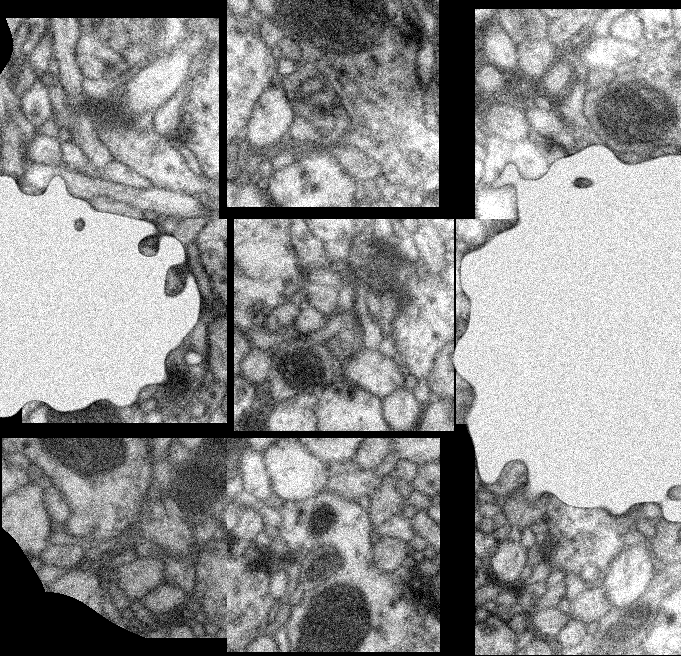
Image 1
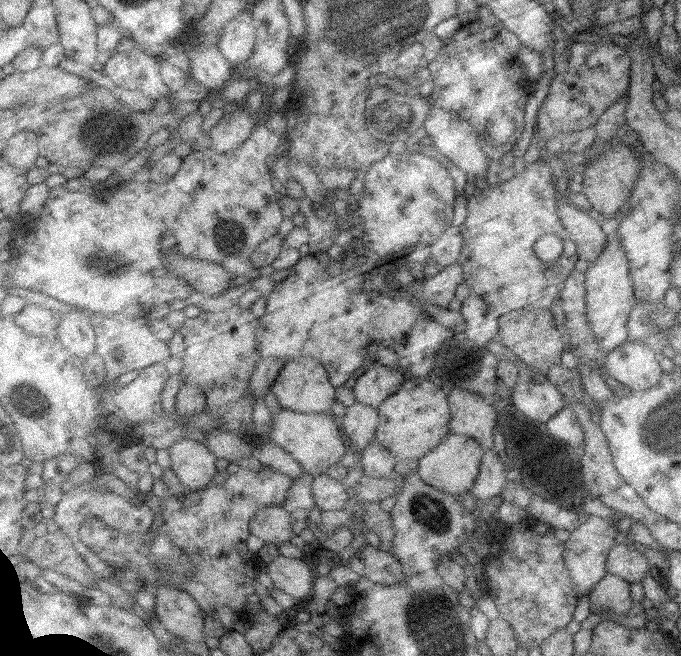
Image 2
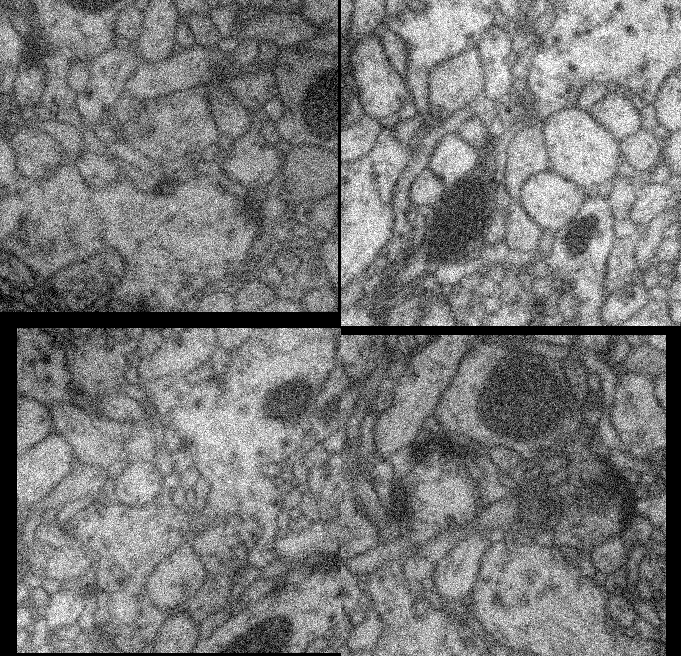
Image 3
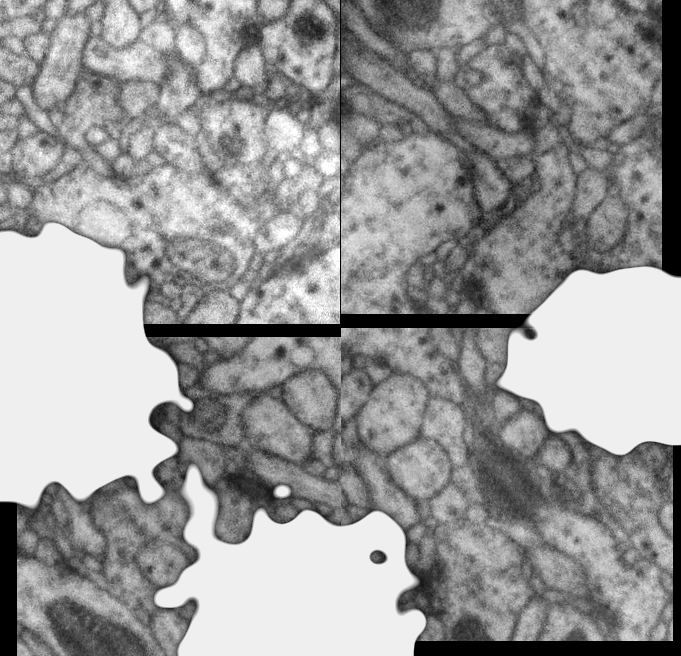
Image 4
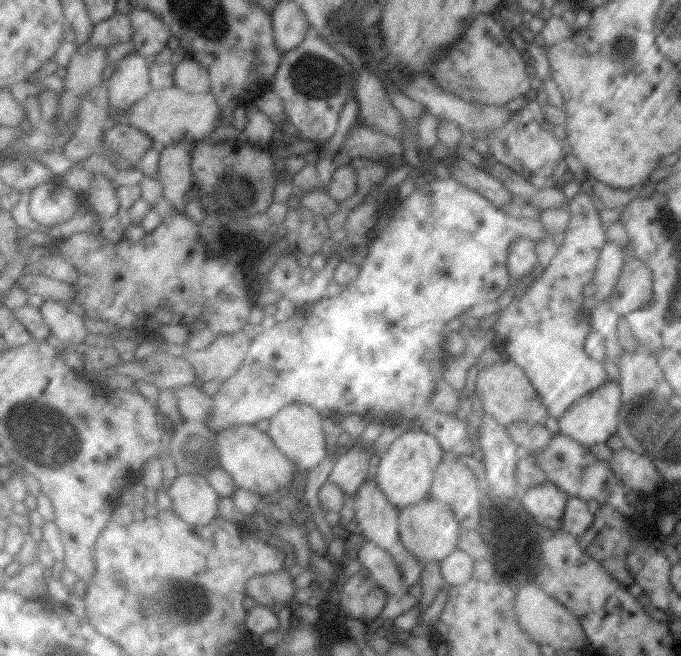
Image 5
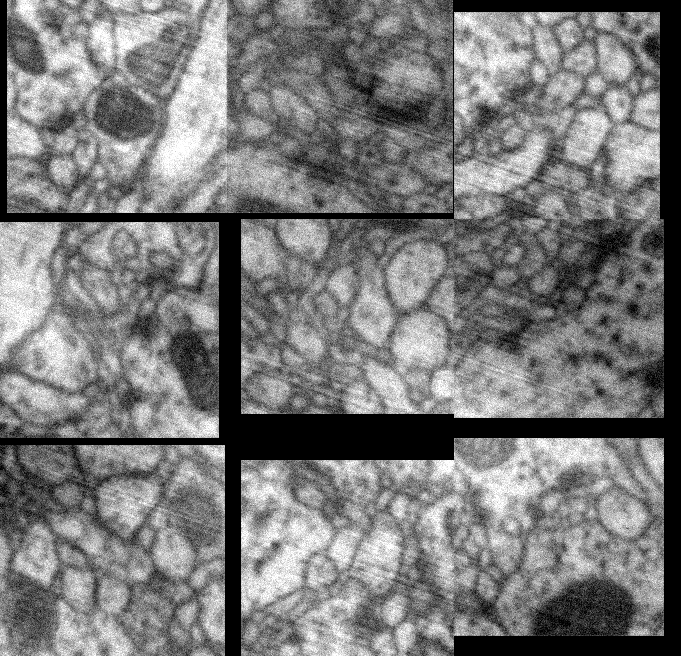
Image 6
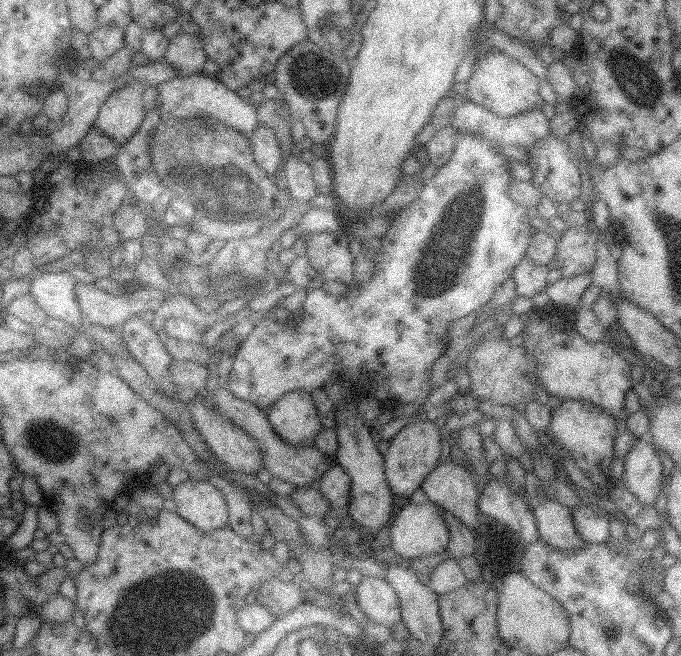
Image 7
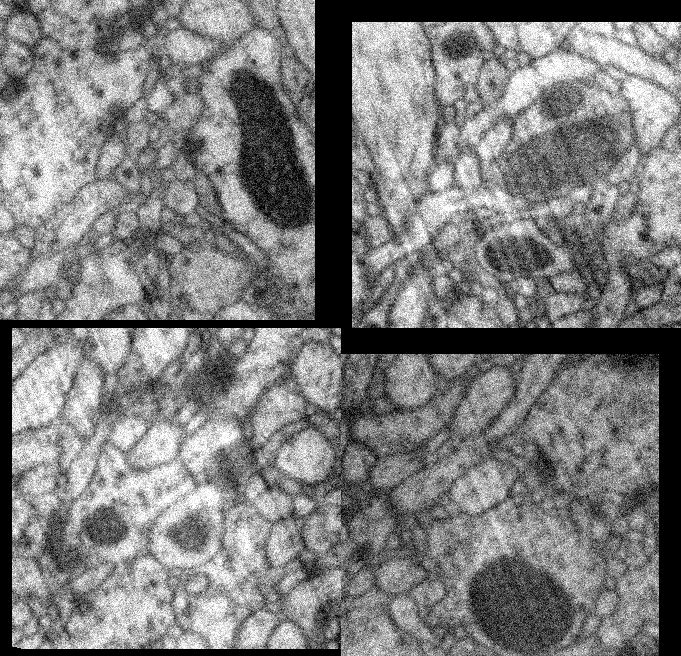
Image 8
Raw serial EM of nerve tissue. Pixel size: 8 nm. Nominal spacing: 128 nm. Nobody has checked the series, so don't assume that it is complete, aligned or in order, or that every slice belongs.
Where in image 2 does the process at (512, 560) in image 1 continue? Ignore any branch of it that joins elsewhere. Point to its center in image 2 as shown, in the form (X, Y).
(293, 576)

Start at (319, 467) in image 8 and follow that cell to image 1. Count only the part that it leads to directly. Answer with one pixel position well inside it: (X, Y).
(294, 474)

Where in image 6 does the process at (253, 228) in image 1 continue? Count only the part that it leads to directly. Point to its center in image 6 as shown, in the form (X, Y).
(334, 642)

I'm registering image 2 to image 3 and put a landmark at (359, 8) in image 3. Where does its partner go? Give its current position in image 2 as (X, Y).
(605, 241)

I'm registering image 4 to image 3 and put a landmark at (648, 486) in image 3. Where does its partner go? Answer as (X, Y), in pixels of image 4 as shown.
(300, 108)

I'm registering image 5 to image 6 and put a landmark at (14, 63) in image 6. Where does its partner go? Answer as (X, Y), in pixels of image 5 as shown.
(203, 35)

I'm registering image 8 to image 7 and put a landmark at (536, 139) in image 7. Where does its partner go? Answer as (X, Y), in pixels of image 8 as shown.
(193, 52)

